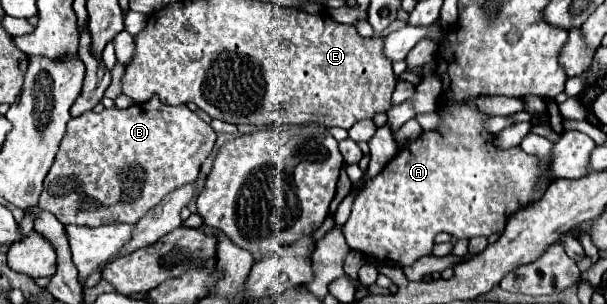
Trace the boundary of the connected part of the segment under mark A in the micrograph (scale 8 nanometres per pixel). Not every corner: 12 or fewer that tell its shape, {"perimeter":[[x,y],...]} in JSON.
{"perimeter":[[472,108],[364,184],[350,248],[412,266],[434,236],[502,232],[538,158]]}

